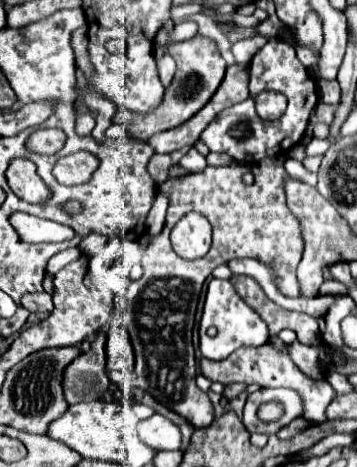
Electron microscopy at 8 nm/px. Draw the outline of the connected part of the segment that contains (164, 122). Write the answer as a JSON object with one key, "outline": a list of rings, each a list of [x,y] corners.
{"outline":[[[193,38],[193,44],[187,46],[187,42],[181,42],[179,46],[171,48],[171,56],[177,62],[177,72],[171,80],[171,84],[165,88],[163,94],[163,102],[149,114],[139,114],[127,108],[119,108],[117,114],[113,116],[113,122],[121,124],[127,132],[127,136],[131,138],[139,138],[139,140],[149,140],[153,134],[163,132],[163,130],[171,130],[175,126],[181,126],[183,122],[187,122],[193,114],[197,114],[215,94],[215,90],[219,88],[227,64],[225,60],[219,56],[217,48],[205,40],[207,44],[199,44],[199,38]]]}

